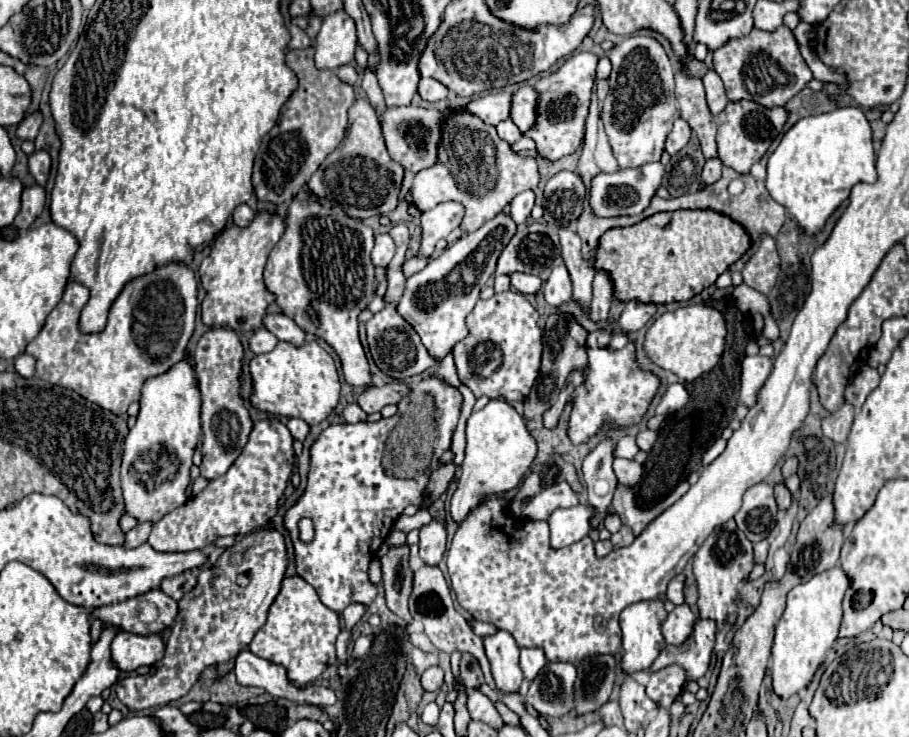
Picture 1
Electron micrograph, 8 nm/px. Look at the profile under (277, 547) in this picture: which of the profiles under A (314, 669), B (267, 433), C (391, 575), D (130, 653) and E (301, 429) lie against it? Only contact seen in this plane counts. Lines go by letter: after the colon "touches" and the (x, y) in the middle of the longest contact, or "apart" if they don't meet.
A: touches (267, 613)
B: touches (247, 533)
C: apart
D: touches (163, 654)
E: apart

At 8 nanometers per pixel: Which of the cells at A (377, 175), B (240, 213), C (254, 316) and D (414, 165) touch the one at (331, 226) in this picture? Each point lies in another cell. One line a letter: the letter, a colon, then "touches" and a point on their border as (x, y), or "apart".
A: touches (344, 213)
B: apart
C: touches (266, 261)
D: apart

